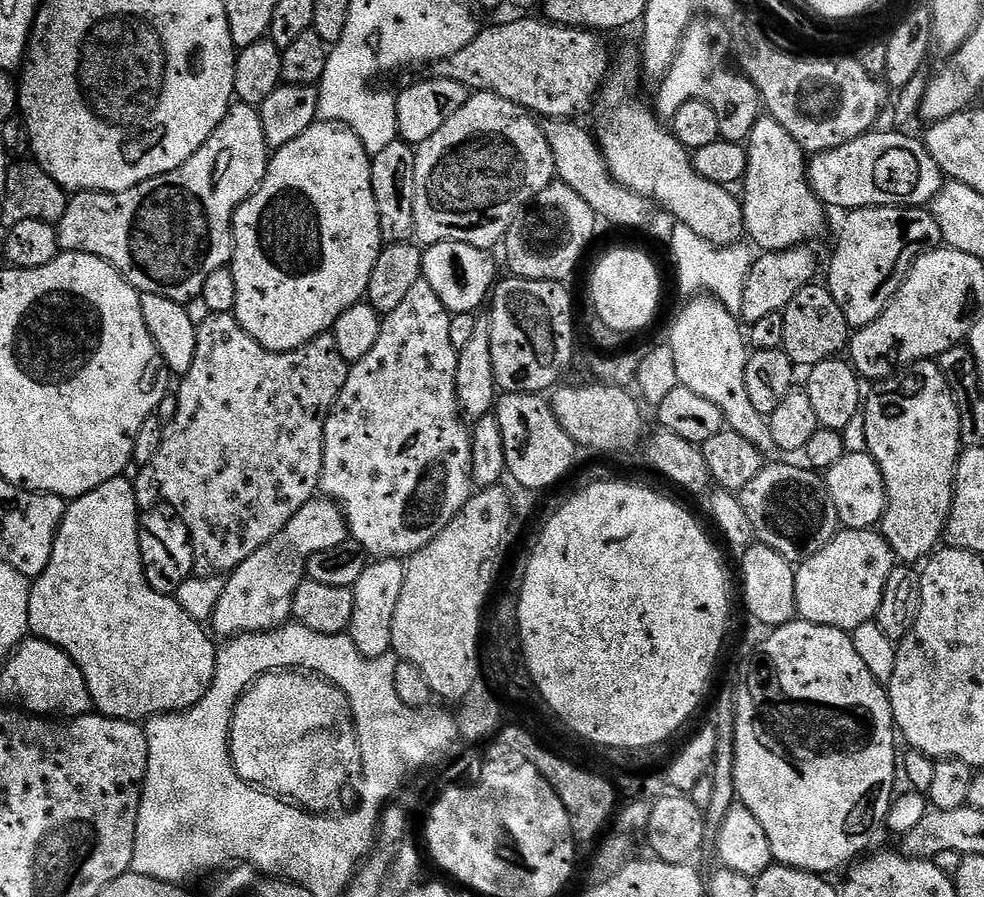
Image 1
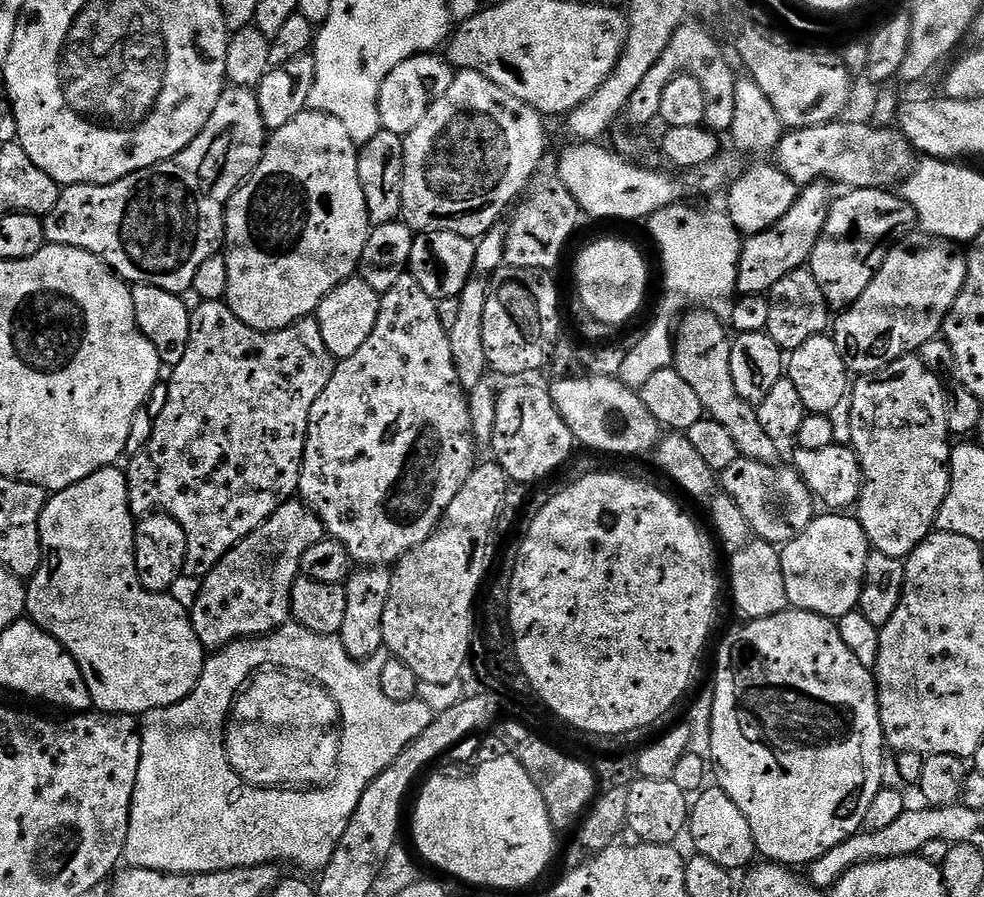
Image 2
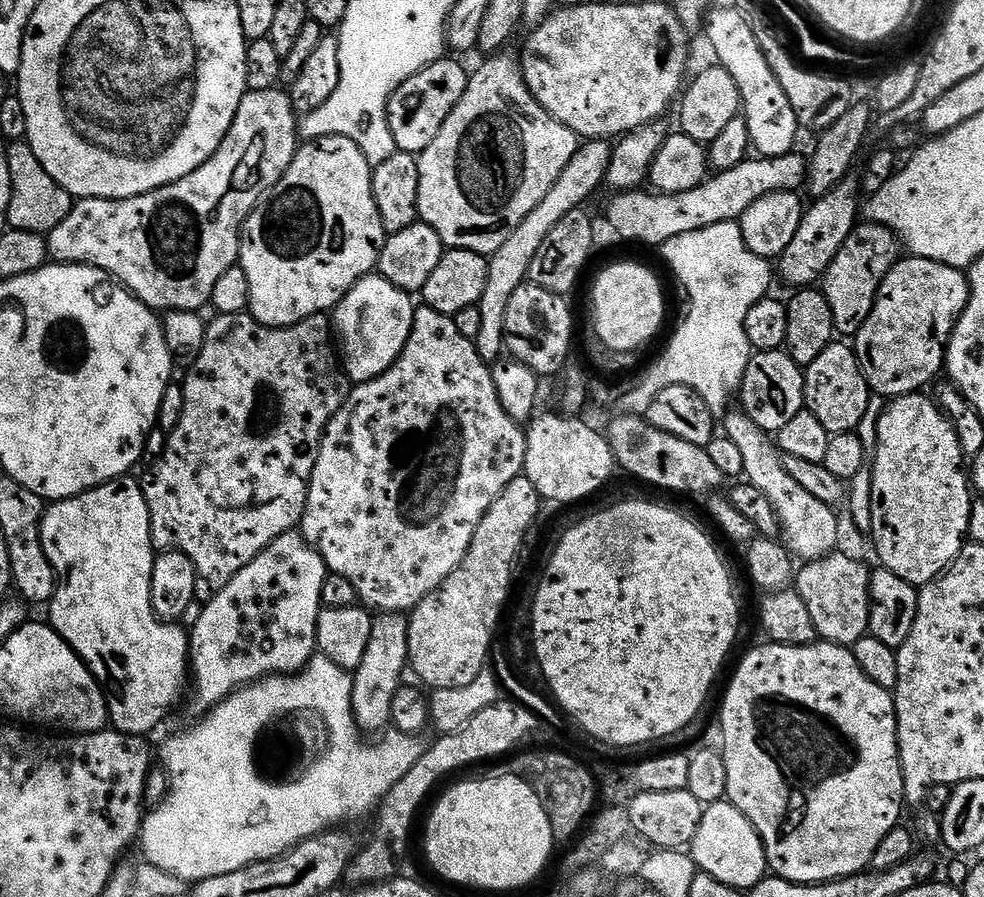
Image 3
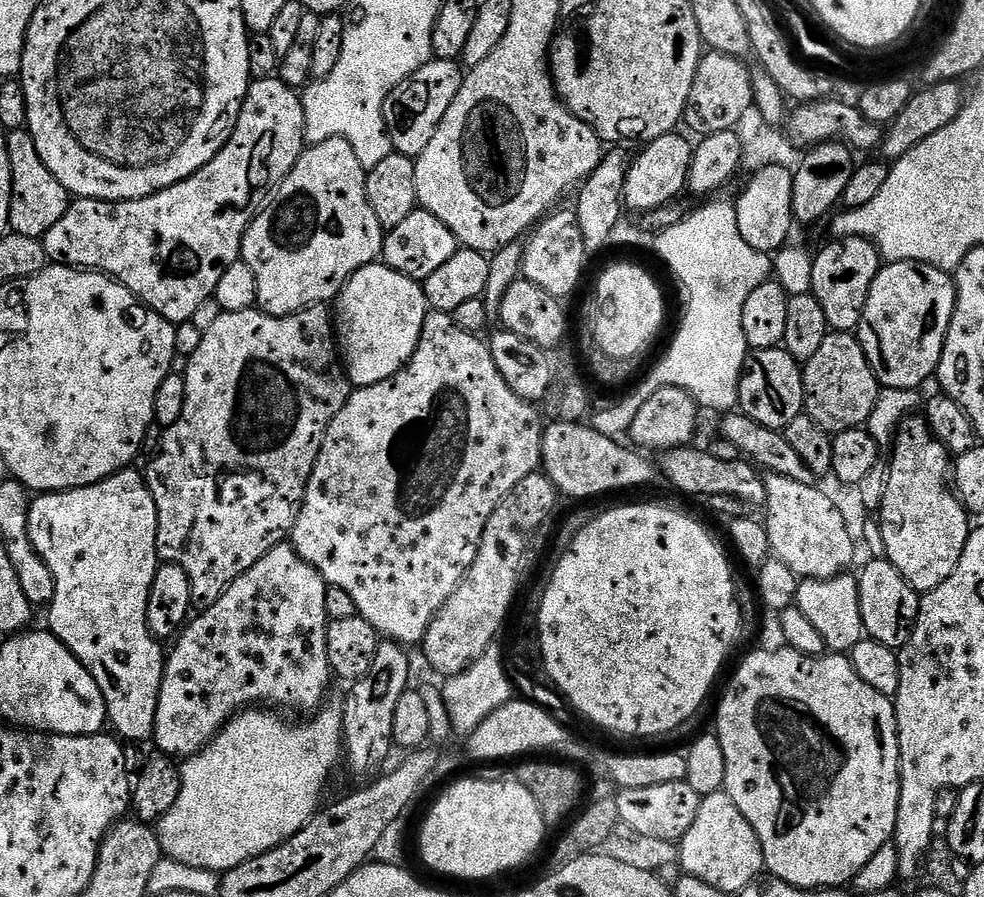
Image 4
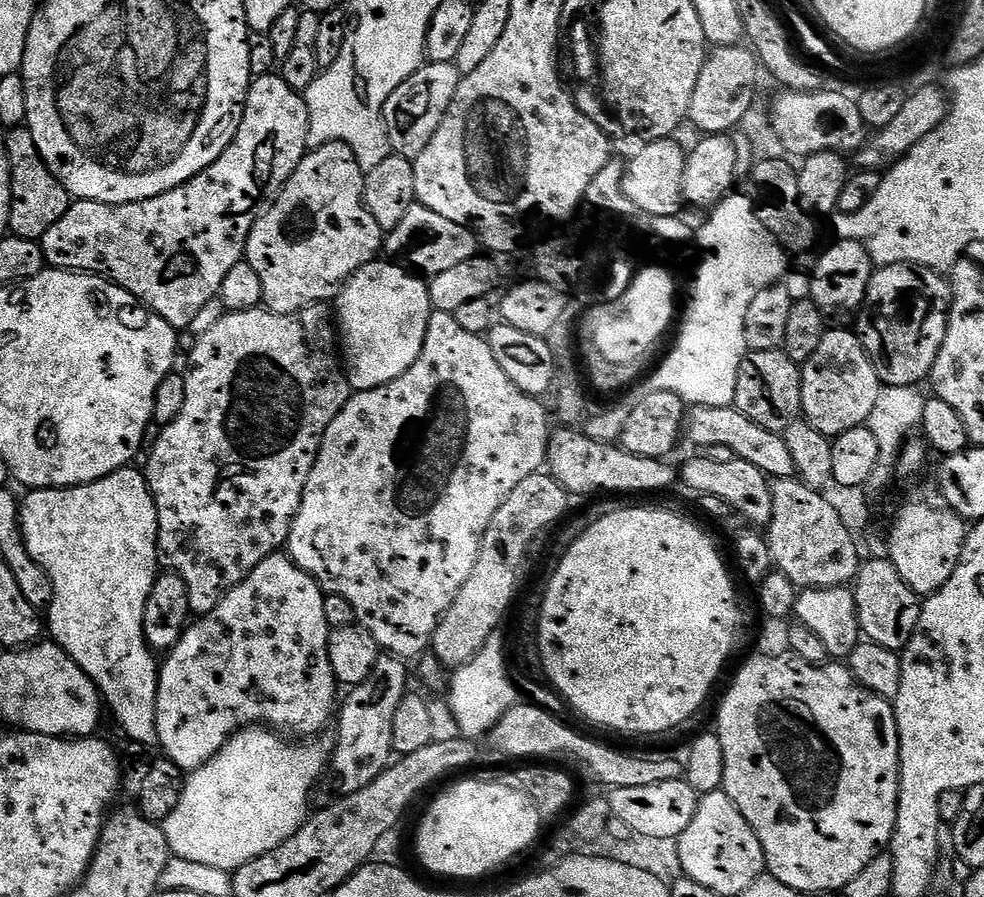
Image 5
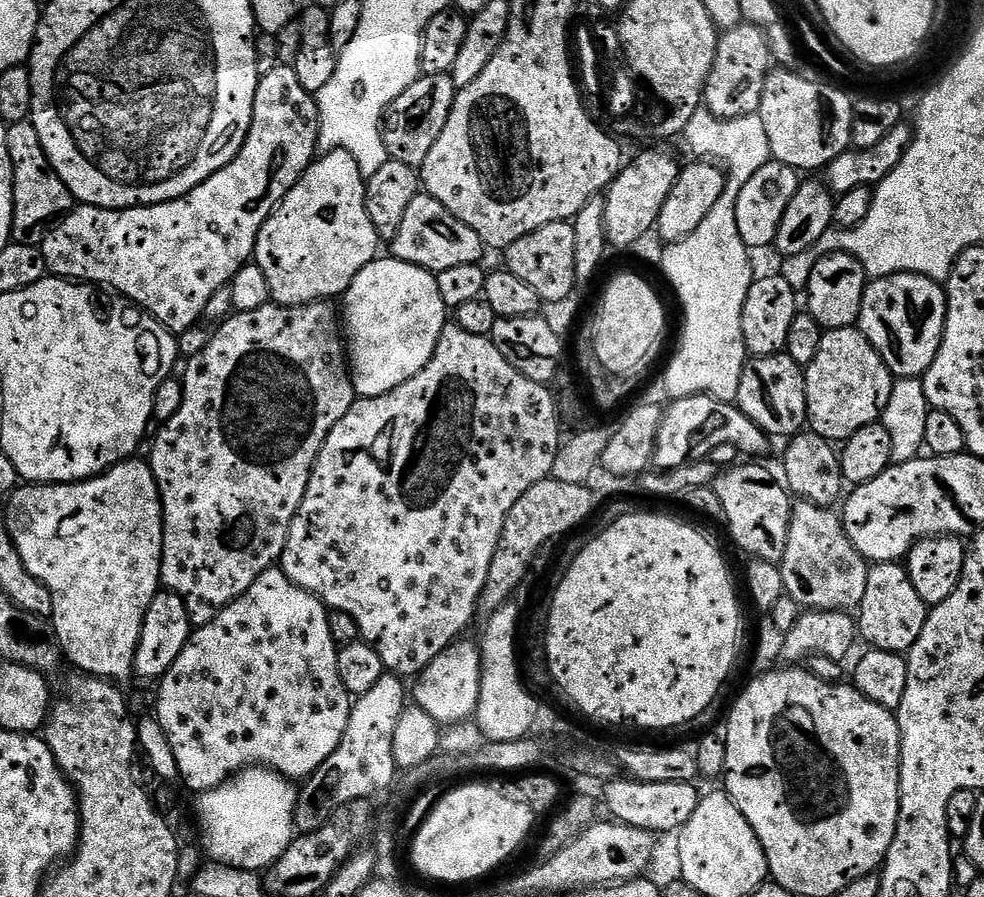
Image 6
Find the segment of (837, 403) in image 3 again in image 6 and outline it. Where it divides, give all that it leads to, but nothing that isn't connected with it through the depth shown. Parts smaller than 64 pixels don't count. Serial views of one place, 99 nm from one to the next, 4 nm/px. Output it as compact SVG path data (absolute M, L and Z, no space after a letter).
M853 326L825 331L822 342L818 342L818 354L814 354L814 362L804 368L804 381L811 431L829 442L843 442L849 440L858 430L862 430L862 426L875 424L883 417L886 402L890 402L894 377L878 350L874 350L874 346L865 338L859 327Z

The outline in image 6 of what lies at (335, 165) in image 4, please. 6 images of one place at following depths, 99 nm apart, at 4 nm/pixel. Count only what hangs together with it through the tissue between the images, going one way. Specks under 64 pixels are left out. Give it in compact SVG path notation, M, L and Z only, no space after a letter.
M346 150L323 153L313 160L310 167L300 176L300 181L284 195L283 202L272 212L256 239L254 262L266 274L272 300L285 308L295 308L297 304L314 304L327 301L328 296L343 297L350 282L372 260L382 247L380 235L370 222L366 210L364 185L366 178L358 170L358 162L346 154Z

